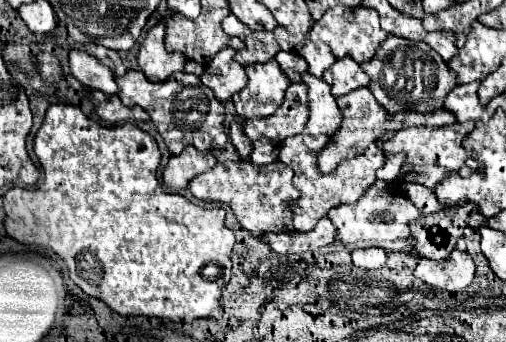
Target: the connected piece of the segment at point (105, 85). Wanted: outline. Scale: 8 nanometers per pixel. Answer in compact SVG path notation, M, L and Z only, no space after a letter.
M71 51L69 53L69 65L71 65L73 77L77 81L81 81L85 87L103 91L107 95L117 95L119 89L117 89L113 71L107 65L103 65L101 61L97 61L95 57L91 57L89 53Z

